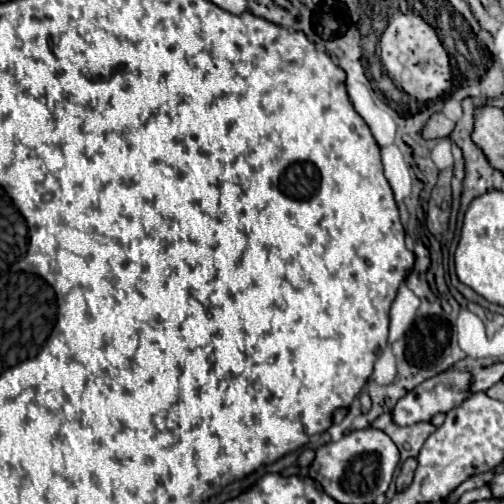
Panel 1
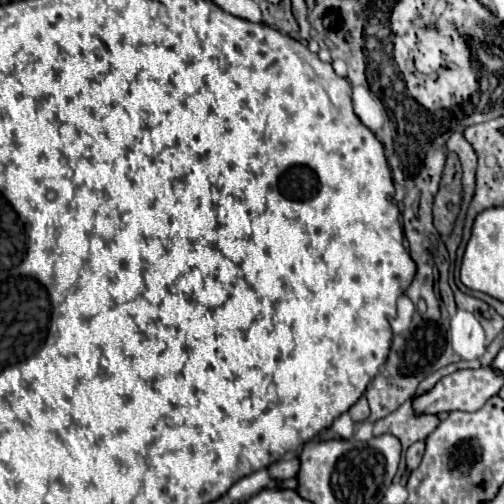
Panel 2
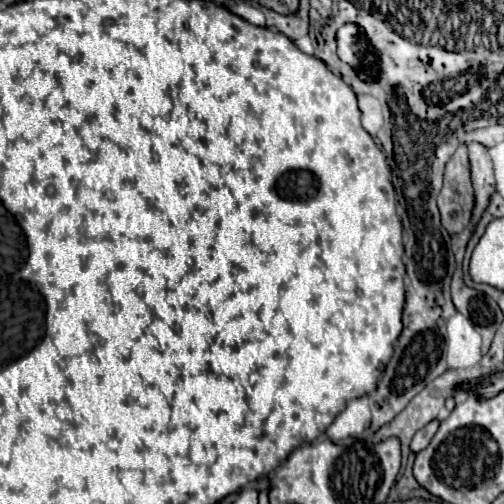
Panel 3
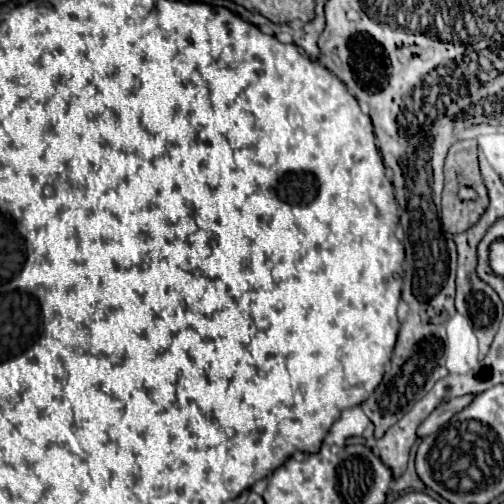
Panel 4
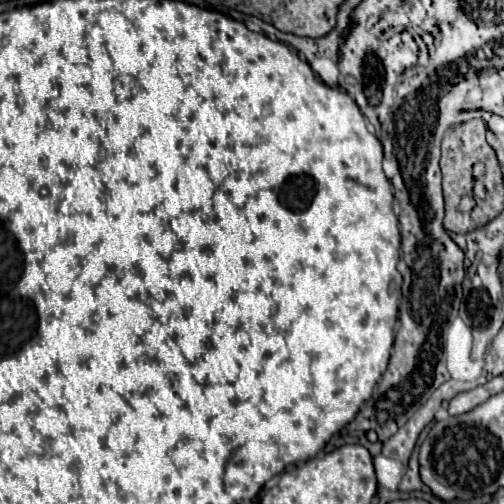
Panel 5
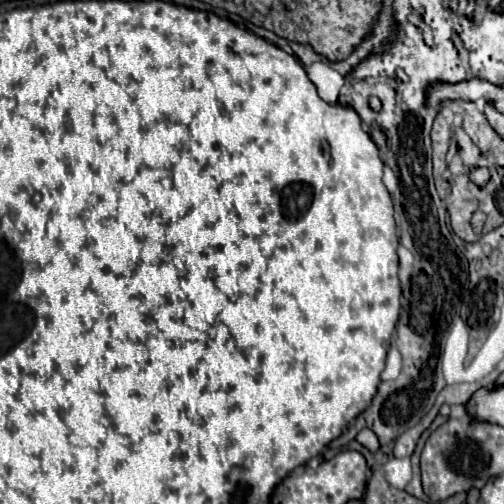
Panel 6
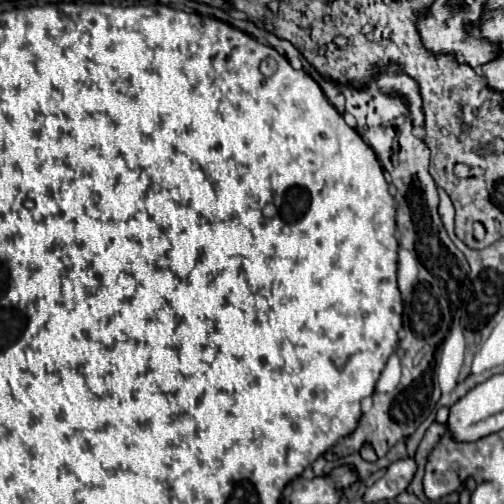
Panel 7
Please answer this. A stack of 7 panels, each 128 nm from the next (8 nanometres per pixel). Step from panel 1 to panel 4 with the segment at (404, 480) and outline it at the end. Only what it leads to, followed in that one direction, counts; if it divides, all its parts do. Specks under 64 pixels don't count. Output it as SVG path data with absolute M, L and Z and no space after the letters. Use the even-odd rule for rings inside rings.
M466 394L466 396L458 396L458 398L452 398L452 400L444 402L444 404L440 404L440 406L428 416L428 420L424 420L424 424L420 424L418 436L424 438L424 436L436 432L436 428L444 426L454 414L462 412L474 398L476 398L476 394Z

